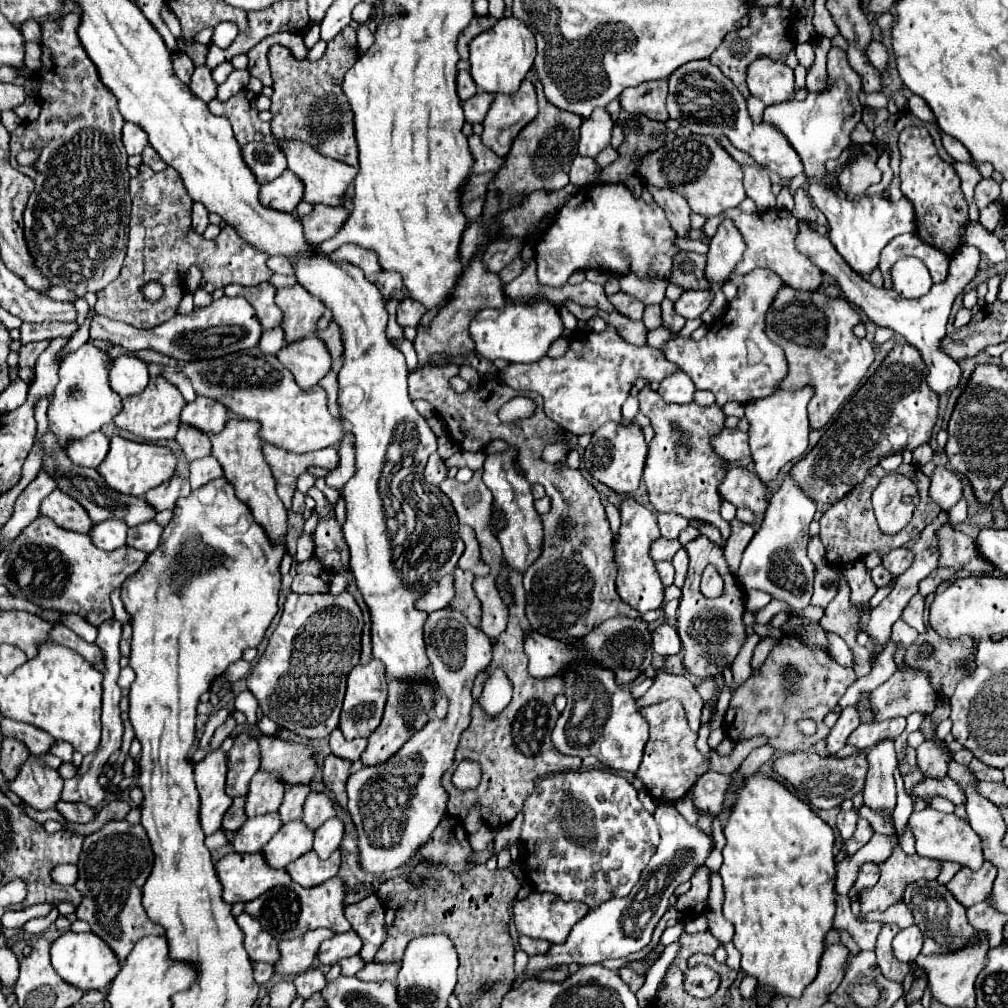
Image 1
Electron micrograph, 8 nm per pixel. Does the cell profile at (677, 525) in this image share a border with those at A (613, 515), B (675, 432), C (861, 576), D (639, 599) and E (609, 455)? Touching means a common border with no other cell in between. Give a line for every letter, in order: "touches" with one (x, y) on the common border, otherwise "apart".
A: apart
B: touches (675, 514)
C: apart
D: touches (657, 524)
E: apart

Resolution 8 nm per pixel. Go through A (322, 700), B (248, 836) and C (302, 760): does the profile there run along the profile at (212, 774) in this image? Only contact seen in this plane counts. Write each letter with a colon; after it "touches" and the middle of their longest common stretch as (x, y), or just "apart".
A: apart
B: apart
C: apart

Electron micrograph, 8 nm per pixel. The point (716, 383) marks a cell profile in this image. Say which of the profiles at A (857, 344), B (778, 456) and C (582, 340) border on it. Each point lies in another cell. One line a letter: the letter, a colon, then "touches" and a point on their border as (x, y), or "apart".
A: touches (773, 341)
B: touches (763, 396)
C: touches (669, 360)

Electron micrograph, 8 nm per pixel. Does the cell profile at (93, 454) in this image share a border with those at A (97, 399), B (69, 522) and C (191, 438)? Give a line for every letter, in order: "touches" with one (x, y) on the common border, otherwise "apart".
A: touches (81, 437)
B: apart
C: apart

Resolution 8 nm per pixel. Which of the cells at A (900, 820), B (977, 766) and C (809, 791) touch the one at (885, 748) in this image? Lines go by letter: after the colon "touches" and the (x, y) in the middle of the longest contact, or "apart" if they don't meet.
A: touches (895, 788)
B: apart
C: touches (867, 773)

